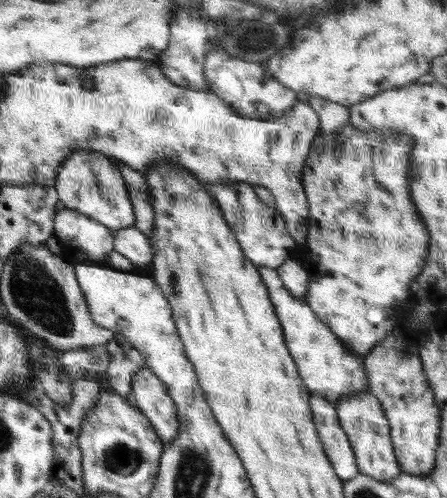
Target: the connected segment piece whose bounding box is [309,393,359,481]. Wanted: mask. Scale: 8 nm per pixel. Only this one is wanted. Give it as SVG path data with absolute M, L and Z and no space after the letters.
M312 393L309 405L320 443L334 473L342 481L352 480L358 476L359 469L352 446L339 423L335 404L329 403L322 395Z

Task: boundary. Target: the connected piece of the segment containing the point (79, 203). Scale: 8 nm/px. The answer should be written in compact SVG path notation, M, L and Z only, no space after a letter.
M73 151L59 169L54 187L66 209L88 215L114 232L135 225L135 207L127 181L117 163L100 151Z

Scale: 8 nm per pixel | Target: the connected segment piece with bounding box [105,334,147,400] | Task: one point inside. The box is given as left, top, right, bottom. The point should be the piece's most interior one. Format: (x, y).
(126, 360)

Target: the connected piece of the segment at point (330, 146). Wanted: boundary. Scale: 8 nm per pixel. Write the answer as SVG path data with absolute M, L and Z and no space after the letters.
M348 122L344 127L333 133L321 133L312 142L312 151L306 158L304 170L302 170L302 180L304 192L309 206L309 226L308 240L306 240L305 250L310 258L308 267L308 291L306 291L306 302L310 308L318 315L320 321L328 325L333 333L336 333L356 355L364 358L376 343L383 341L392 331L392 326L396 322L396 310L402 308L402 304L411 300L410 282L413 282L422 272L428 256L428 246L430 244L430 235L425 226L414 201L410 195L410 154L414 148L412 139L400 131L392 128L378 128L370 131L360 131Z

